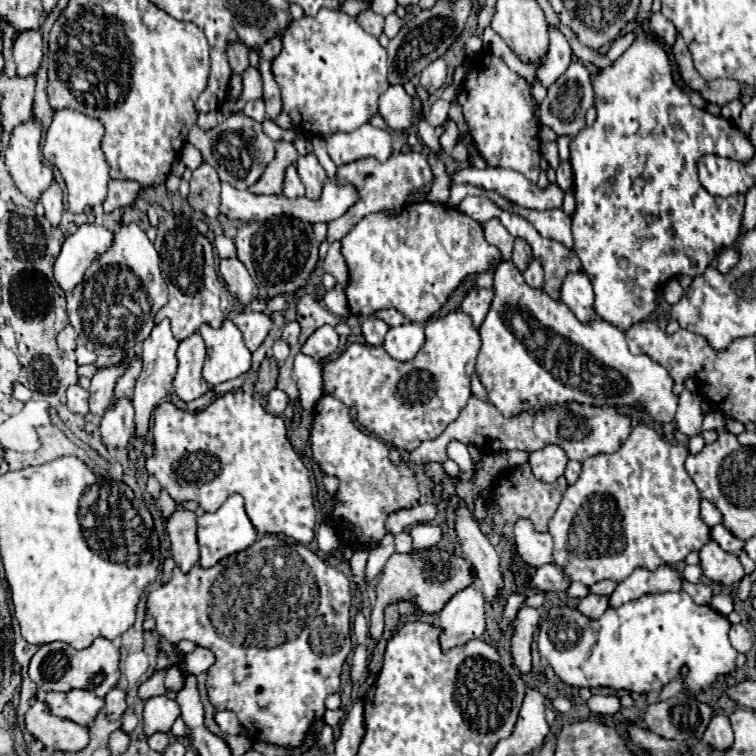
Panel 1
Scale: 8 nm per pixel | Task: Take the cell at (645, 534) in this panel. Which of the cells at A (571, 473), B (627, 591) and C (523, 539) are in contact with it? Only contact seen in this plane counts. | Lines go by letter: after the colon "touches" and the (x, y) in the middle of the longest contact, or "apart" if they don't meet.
A: touches (579, 475)
B: touches (647, 570)
C: touches (552, 546)

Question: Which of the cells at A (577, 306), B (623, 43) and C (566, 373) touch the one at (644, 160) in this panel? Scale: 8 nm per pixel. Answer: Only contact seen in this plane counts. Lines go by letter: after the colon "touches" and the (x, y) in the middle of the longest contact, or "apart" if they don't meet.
A: touches (592, 289)
B: touches (625, 50)
C: touches (610, 323)

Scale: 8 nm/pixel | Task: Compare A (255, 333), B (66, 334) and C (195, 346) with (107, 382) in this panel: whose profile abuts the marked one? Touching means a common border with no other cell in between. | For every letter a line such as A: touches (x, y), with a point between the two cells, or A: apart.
A: apart
B: apart
C: apart

